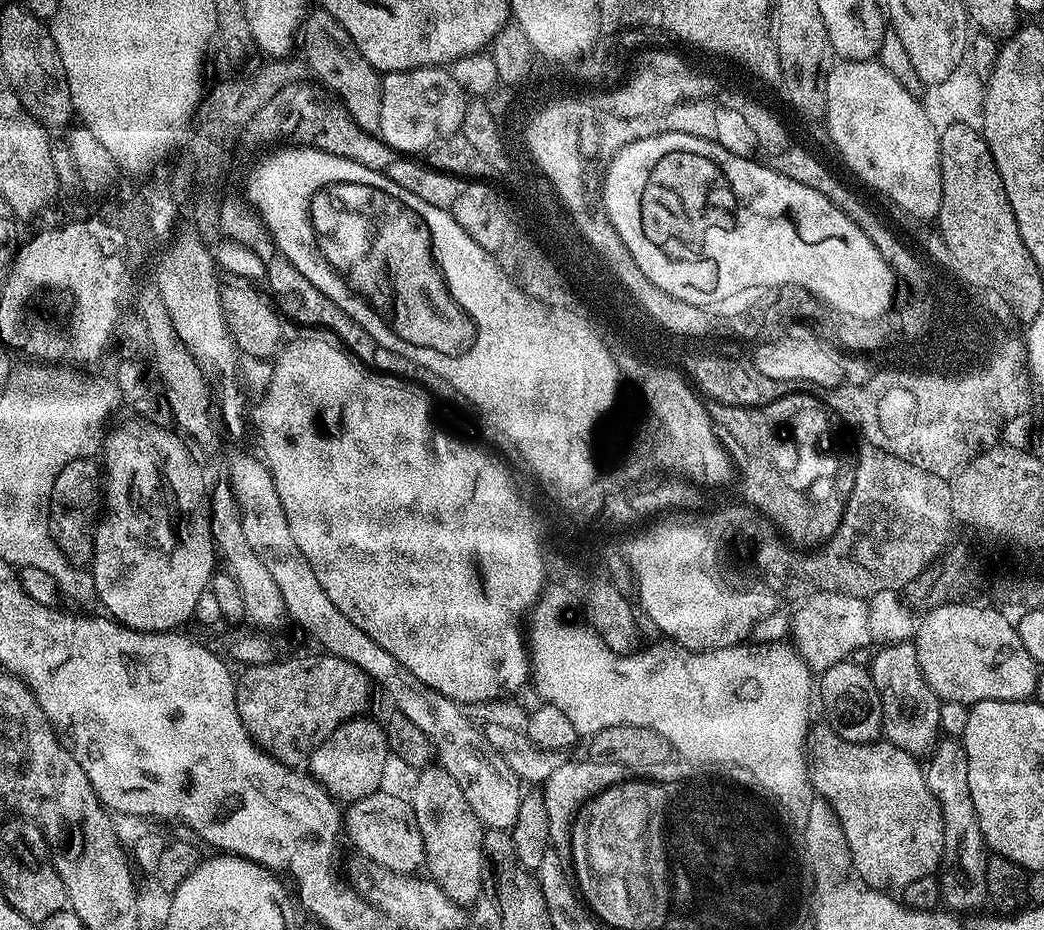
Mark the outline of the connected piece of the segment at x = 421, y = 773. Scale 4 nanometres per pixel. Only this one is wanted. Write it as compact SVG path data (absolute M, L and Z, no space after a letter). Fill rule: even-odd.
M427 766L419 769L415 773L416 781L412 784L410 799L412 805L416 808L417 820L420 827L423 828L424 839L424 859L423 863L428 864L428 872L431 883L437 889L439 887L456 904L472 904L476 899L482 896L482 881L486 876L486 852L485 844L486 828L481 824L474 812L470 808L470 803L466 800L466 794L463 793L458 782L451 776L446 768L441 766Z

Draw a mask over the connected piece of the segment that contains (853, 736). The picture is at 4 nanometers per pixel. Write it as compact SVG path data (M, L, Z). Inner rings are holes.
M846 659L826 669L818 680L818 704L824 707L823 719L829 728L846 742L871 744L882 736L880 691L874 686L871 671Z

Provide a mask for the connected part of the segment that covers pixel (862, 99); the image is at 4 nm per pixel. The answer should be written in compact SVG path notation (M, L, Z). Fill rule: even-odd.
M840 60L833 63L826 82L826 106L828 107L828 132L834 143L843 149L852 176L865 180L884 200L895 198L919 216L931 216L942 198L942 166L940 148L933 139L932 128L925 120L925 112L916 107L914 98L896 79L890 70L875 60Z

